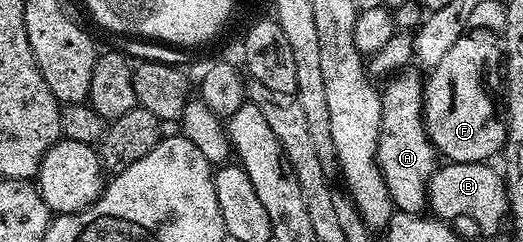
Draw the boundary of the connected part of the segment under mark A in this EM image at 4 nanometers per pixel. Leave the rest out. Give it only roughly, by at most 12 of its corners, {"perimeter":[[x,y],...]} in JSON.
{"perimeter":[[391,75],[376,165],[393,207],[420,214],[438,155],[425,79]]}

